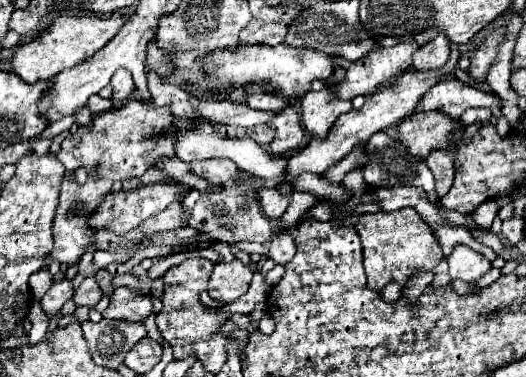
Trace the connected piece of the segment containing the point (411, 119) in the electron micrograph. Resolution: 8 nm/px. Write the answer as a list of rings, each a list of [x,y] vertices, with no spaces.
[[[418,112],[400,120],[398,140],[414,154],[416,158],[426,158],[430,150],[448,146],[448,134],[464,132],[462,122],[454,122],[440,112]]]

